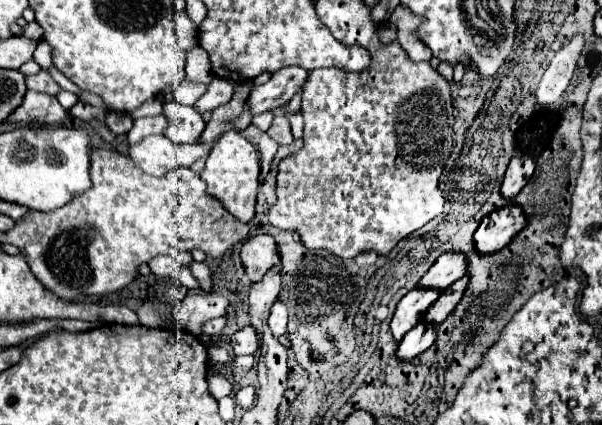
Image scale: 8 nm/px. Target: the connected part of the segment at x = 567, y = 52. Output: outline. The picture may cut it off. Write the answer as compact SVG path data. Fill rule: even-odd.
M578 34L570 40L570 44L566 44L562 50L556 52L556 56L548 64L540 84L536 88L536 108L546 108L564 94L564 90L568 88L568 82L574 74L576 60L578 60L578 54L582 52L582 48L584 48L584 36Z

